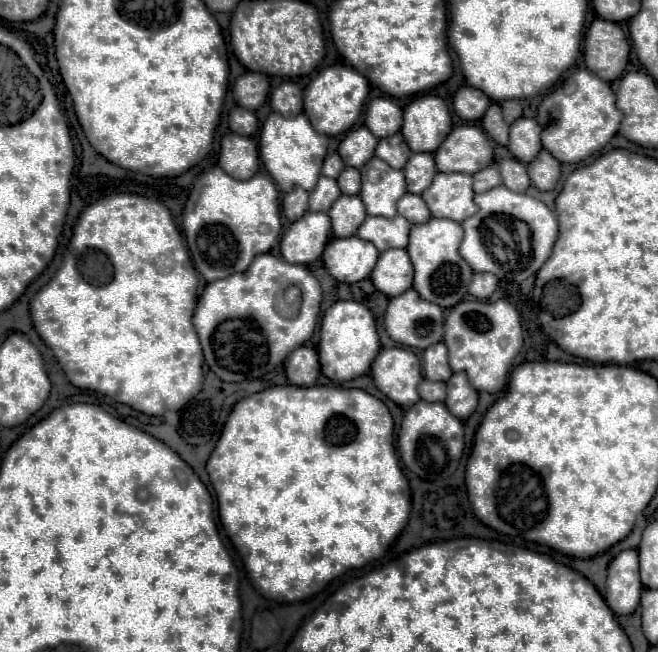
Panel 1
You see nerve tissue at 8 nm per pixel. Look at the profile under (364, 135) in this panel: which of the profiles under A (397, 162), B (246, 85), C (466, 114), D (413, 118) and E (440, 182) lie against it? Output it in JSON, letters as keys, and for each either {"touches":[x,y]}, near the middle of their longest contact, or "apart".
{"A":{"touches":[376,147]},"B":"apart","C":"apart","D":"apart","E":"apart"}

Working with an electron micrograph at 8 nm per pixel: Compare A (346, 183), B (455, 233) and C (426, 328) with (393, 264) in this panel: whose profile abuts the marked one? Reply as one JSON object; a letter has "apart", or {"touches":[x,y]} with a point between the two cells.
{"A":"apart","B":{"touches":[411,265]},"C":{"touches":[400,293]}}

